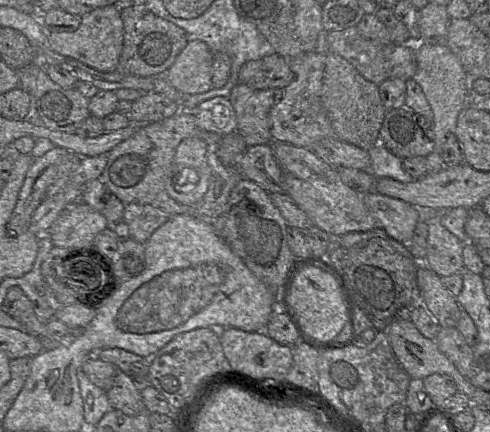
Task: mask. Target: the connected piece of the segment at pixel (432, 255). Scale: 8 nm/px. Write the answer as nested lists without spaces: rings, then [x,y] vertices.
[[[429,215],[425,220],[428,238],[423,264],[440,277],[461,274],[464,270],[464,243],[443,226],[439,215]]]

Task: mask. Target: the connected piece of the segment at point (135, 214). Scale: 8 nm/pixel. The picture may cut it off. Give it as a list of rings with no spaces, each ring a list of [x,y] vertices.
[[[131,203],[125,206],[122,221],[129,227],[130,238],[145,244],[169,217],[168,213],[151,205]]]

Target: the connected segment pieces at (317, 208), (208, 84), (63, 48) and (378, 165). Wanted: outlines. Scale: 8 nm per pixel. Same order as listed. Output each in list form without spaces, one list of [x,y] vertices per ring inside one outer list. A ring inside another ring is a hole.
[[[271,141],[270,145],[282,170],[284,193],[308,215],[313,226],[335,235],[382,230],[364,203],[365,193],[344,184],[336,169],[322,161],[311,149],[276,141]]]
[[[191,40],[167,71],[167,81],[182,94],[200,94],[212,88],[213,53],[200,40]]]
[[[107,5],[85,14],[80,18],[80,25],[74,32],[48,33],[49,47],[63,56],[72,57],[98,71],[115,71],[122,52],[124,38],[120,7]]]
[[[381,142],[369,150],[369,171],[376,178],[392,178],[400,182],[410,182],[413,177],[402,168],[402,159],[391,153]]]

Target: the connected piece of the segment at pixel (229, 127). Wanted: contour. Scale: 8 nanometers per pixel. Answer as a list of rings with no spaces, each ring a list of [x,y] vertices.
[[[213,97],[199,104],[192,111],[197,125],[219,136],[237,131],[237,120],[230,100],[225,97]]]

